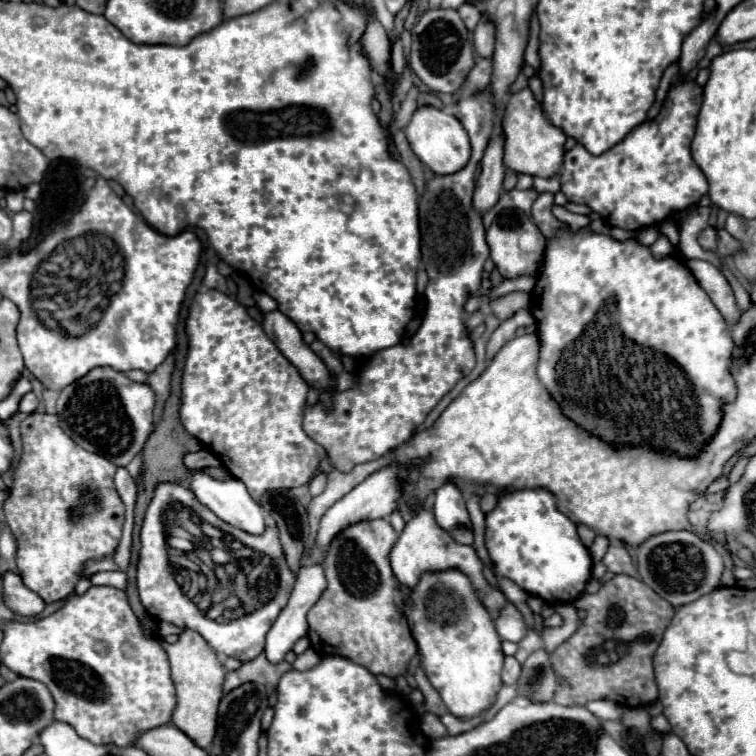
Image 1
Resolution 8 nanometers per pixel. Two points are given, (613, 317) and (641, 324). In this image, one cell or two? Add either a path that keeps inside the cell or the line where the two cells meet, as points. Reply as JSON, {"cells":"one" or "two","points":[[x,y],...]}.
{"cells":"one","points":[[630,331],[641,333]]}

